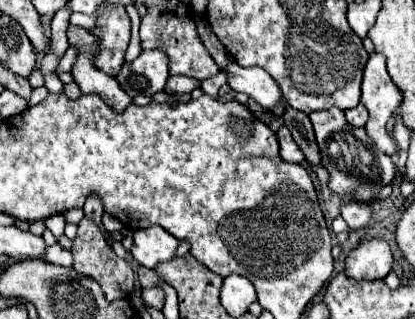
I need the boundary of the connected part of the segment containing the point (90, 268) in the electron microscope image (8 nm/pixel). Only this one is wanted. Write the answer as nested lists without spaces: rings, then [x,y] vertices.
[[[83,217],[79,221],[79,231],[77,231],[75,245],[73,245],[71,253],[73,253],[73,259],[75,259],[73,267],[77,271],[81,271],[83,275],[93,277],[101,285],[107,301],[129,297],[131,291],[135,289],[135,273],[133,273],[133,269],[129,267],[129,263],[125,259],[121,259],[121,257],[117,257],[113,253],[113,249],[107,245],[107,241],[105,241],[105,237],[101,233],[101,227],[93,219]]]

